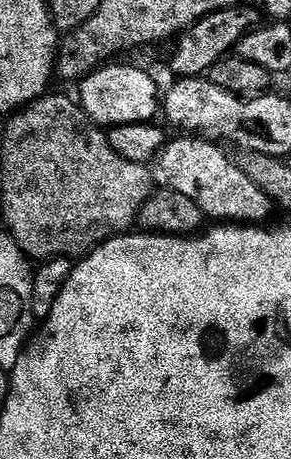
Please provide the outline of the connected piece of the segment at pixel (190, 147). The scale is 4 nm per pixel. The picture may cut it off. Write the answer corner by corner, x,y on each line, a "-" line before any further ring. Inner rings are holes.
197,136
172,139
154,163
152,174
160,189
180,192
201,208
206,219
225,224
263,224
275,212
275,205
238,163
221,150
218,143

